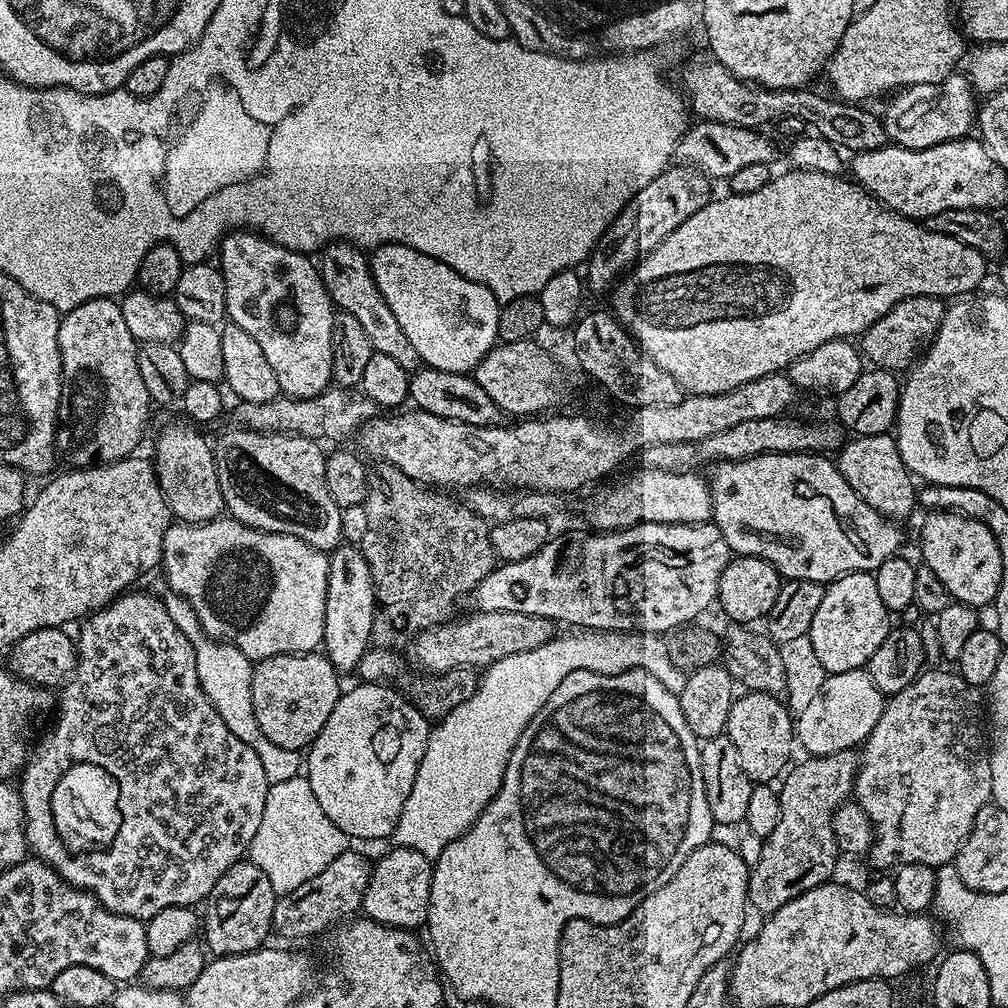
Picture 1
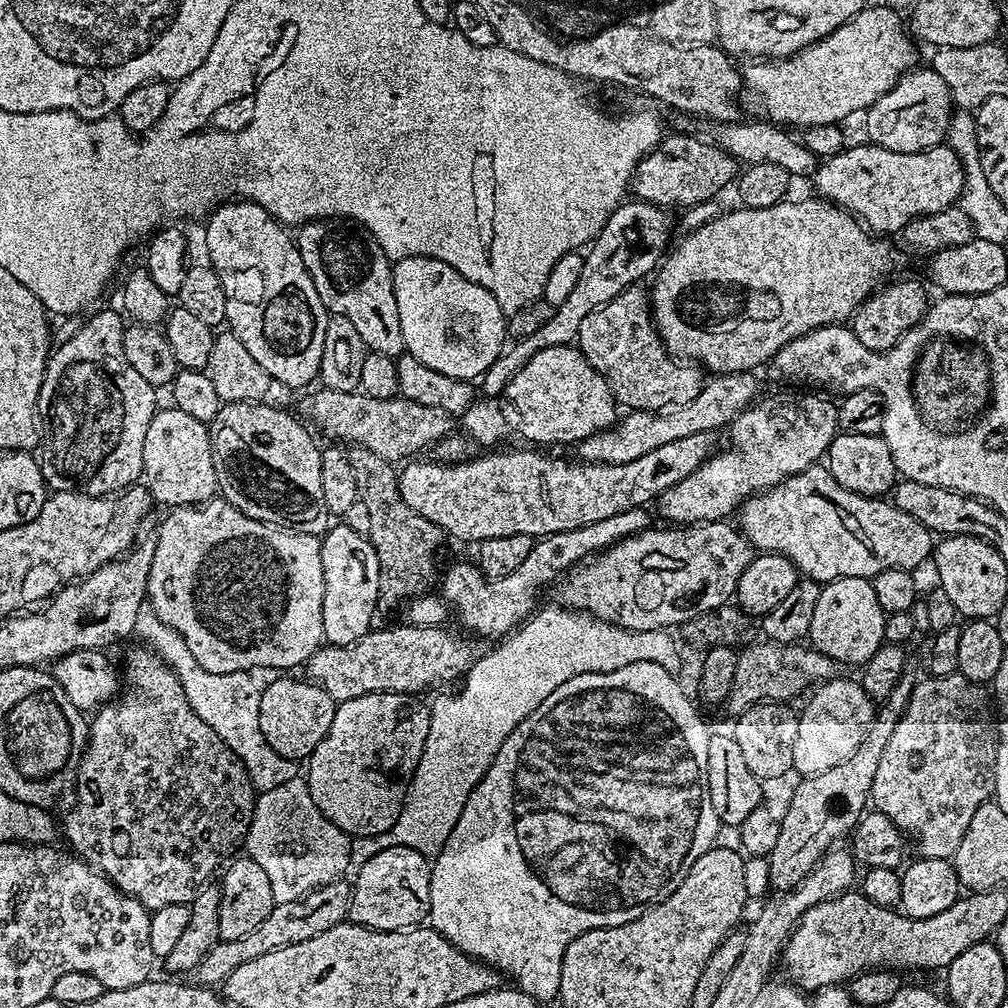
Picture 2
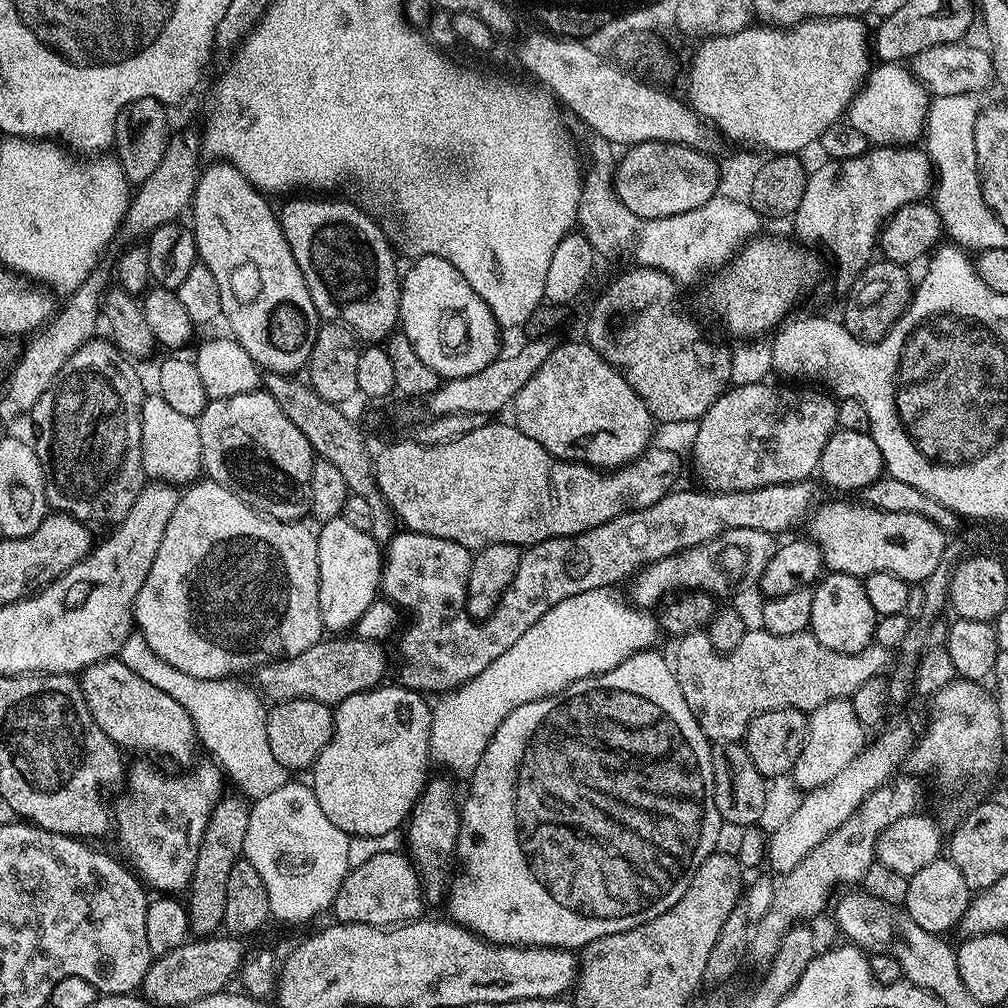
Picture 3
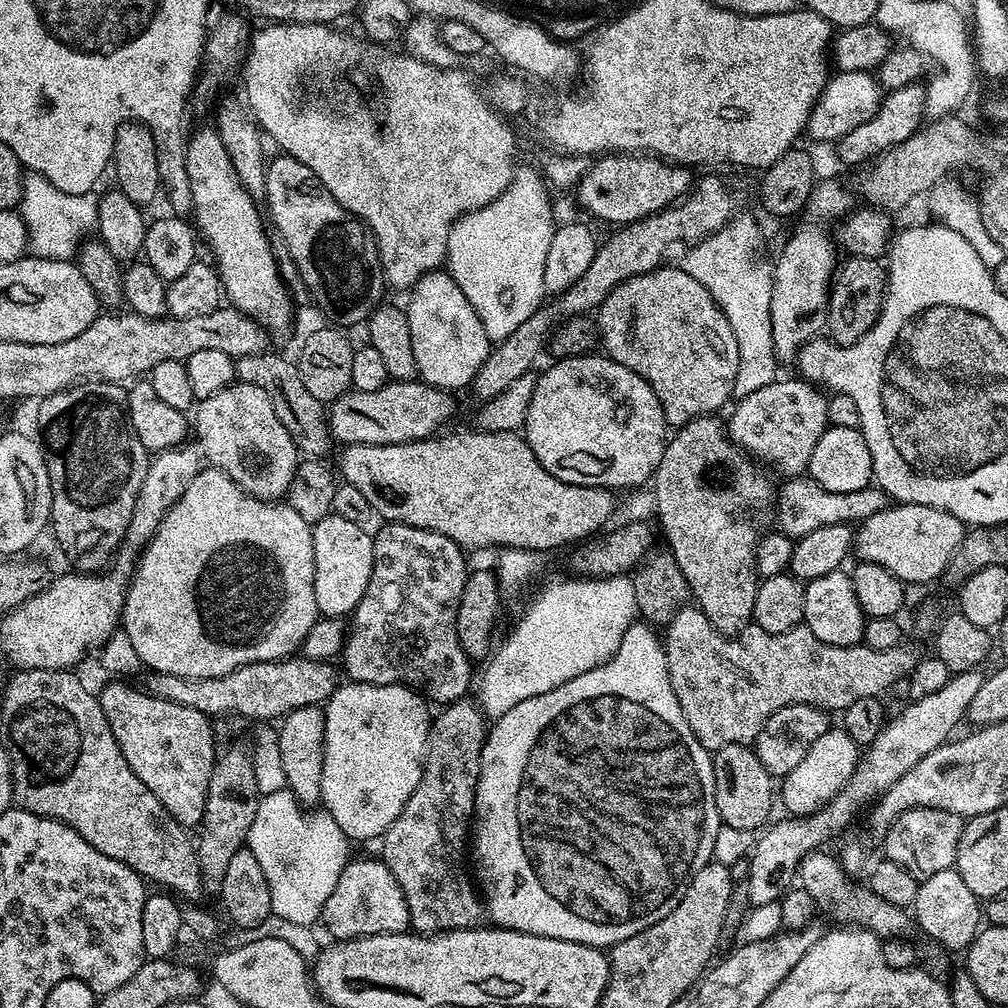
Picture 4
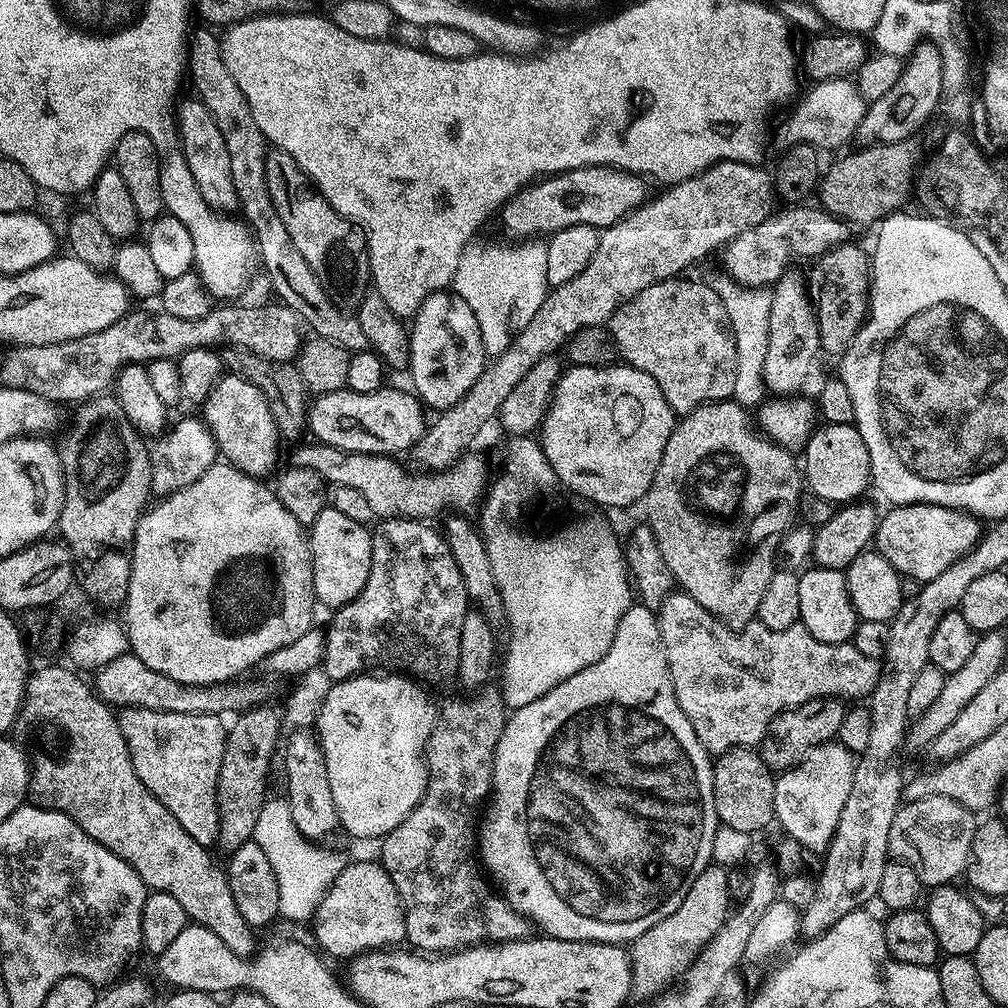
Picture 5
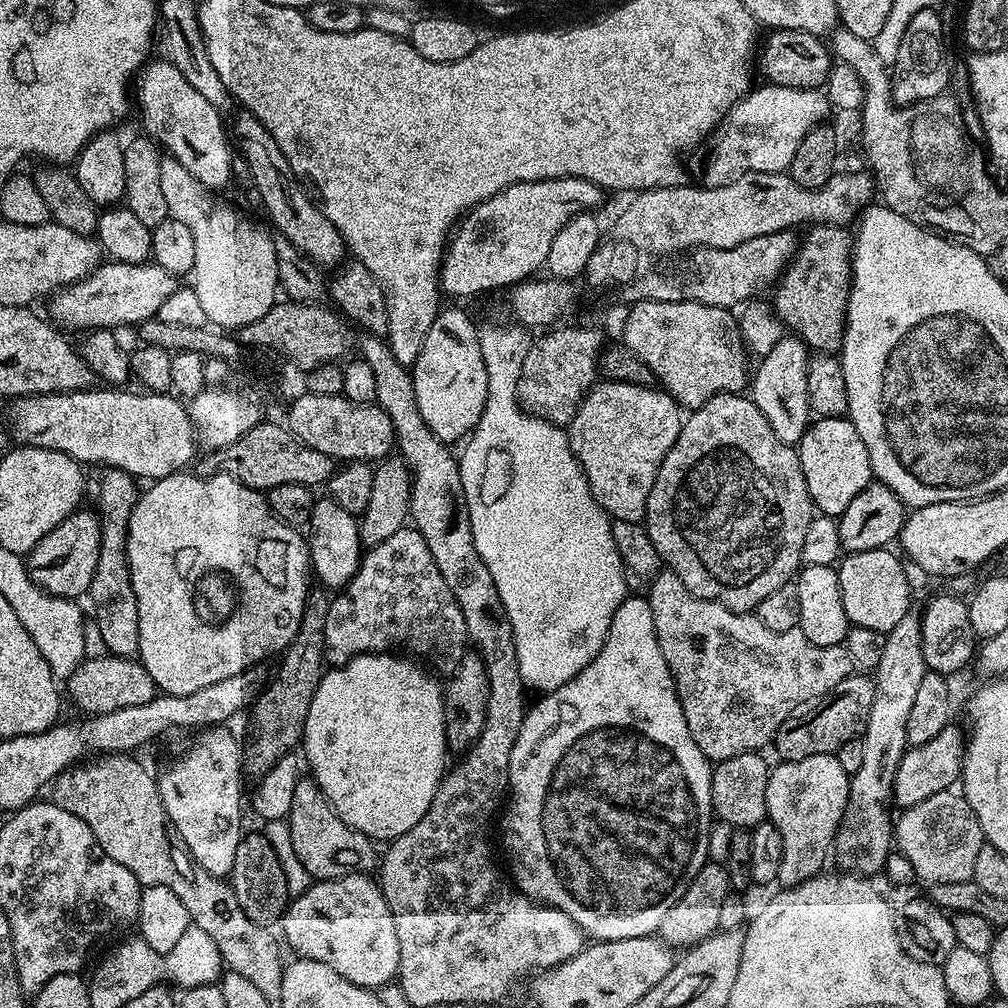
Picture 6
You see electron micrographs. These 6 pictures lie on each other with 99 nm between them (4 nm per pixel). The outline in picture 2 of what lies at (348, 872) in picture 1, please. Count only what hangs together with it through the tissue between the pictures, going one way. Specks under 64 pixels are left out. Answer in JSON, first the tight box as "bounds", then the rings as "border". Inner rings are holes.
{"bounds":[194,879,352,986],"border":[[[343,879],[330,882],[321,888],[307,892],[300,900],[275,904],[262,918],[262,923],[254,926],[250,934],[242,934],[242,938],[233,940],[220,940],[202,958],[196,967],[194,976],[201,985],[220,986],[233,970],[242,966],[242,962],[250,962],[254,958],[262,958],[262,954],[270,954],[270,950],[278,950],[282,946],[294,946],[294,942],[306,942],[306,938],[314,938],[322,934],[322,930],[330,930],[334,926],[348,920],[348,907],[352,897],[351,887]]]}

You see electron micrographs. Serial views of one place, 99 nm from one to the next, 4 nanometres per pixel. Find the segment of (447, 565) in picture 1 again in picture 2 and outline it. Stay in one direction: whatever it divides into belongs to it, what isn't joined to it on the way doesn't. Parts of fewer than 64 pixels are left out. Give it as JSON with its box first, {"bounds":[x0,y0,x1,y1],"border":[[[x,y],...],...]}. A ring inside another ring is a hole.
{"bounds":[347,446,446,601],"border":[[[355,446],[349,447],[347,454],[354,469],[354,478],[358,481],[359,500],[366,502],[370,514],[370,534],[367,537],[378,554],[381,593],[385,597],[397,596],[404,601],[427,593],[432,579],[438,576],[435,552],[439,550],[440,543],[446,540],[446,533],[437,524],[406,506],[400,493],[397,469],[389,461],[378,458],[374,450]]]}

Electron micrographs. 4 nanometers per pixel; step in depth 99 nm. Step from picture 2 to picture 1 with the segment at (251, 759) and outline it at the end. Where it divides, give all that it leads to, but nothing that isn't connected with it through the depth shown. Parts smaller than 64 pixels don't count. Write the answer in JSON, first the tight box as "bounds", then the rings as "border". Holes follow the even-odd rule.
{"bounds":[192,632,304,785],"border":[[[203,632],[196,636],[196,641],[192,643],[192,647],[196,650],[198,678],[202,690],[208,695],[208,701],[216,707],[222,722],[230,726],[230,734],[242,738],[242,742],[246,742],[246,746],[250,746],[254,754],[258,754],[269,785],[286,782],[298,776],[304,764],[301,753],[274,746],[274,742],[270,742],[270,738],[266,738],[266,734],[262,734],[258,726],[258,718],[250,694],[253,661],[249,660],[246,654],[242,654],[242,650],[238,650],[235,644],[231,642],[215,644],[209,636]]]}

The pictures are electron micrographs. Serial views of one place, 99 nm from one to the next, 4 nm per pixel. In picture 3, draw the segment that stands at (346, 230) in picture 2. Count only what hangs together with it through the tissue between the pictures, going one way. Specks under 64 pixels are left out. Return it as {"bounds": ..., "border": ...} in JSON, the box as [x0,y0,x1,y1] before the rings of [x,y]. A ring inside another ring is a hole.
{"bounds":[278,194,402,341],"border":[[[296,194],[288,198],[293,200],[279,205],[278,219],[282,234],[286,234],[286,242],[290,242],[294,262],[298,262],[302,278],[306,278],[306,286],[310,290],[316,311],[324,318],[338,318],[339,323],[352,329],[361,341],[387,341],[397,331],[400,323],[402,272],[401,269],[396,269],[396,256],[392,253],[383,230],[348,200],[311,200],[308,196],[311,195]]]}

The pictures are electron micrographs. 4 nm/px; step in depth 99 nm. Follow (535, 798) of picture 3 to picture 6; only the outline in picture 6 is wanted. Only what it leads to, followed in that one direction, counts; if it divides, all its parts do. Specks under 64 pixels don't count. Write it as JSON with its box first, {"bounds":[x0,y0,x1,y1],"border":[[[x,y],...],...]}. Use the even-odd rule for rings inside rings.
{"bounds":[498,594,714,941],"border":[[[635,594],[625,598],[618,610],[614,610],[614,618],[610,622],[610,630],[606,634],[602,650],[598,650],[593,660],[578,675],[570,678],[570,682],[558,686],[558,690],[541,695],[537,700],[540,701],[533,708],[531,705],[525,711],[522,730],[518,730],[518,742],[514,742],[514,750],[510,750],[510,799],[507,801],[508,809],[506,804],[498,824],[499,835],[500,832],[504,835],[504,852],[508,855],[509,866],[512,867],[511,879],[515,887],[531,900],[562,910],[562,914],[570,914],[572,921],[584,931],[585,937],[593,941],[651,936],[659,929],[662,918],[666,918],[670,906],[674,906],[674,902],[678,902],[678,898],[686,894],[698,870],[702,870],[702,866],[709,863],[708,832],[714,823],[714,813],[713,765],[702,754],[702,750],[698,750],[698,742],[694,742],[690,726],[686,726],[686,718],[682,714],[682,706],[676,693],[676,683],[672,680],[672,671],[658,646],[654,614],[647,599],[643,595]]]}

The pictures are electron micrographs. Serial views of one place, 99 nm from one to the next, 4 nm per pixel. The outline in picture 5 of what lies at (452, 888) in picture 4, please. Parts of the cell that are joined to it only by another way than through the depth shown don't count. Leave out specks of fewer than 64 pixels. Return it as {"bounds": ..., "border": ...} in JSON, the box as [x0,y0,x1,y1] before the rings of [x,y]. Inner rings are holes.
{"bounds":[379,691,530,954],"border":[[[499,691],[491,692],[464,698],[468,700],[452,700],[441,709],[426,749],[426,790],[416,809],[379,841],[379,863],[383,864],[386,874],[390,874],[390,882],[394,882],[394,890],[398,890],[400,905],[404,908],[407,943],[412,943],[413,949],[421,948],[424,954],[449,954],[489,942],[523,940],[529,935],[530,922],[521,912],[514,911],[493,887],[478,855],[478,821],[492,790],[494,754],[510,715],[503,695]]]}

